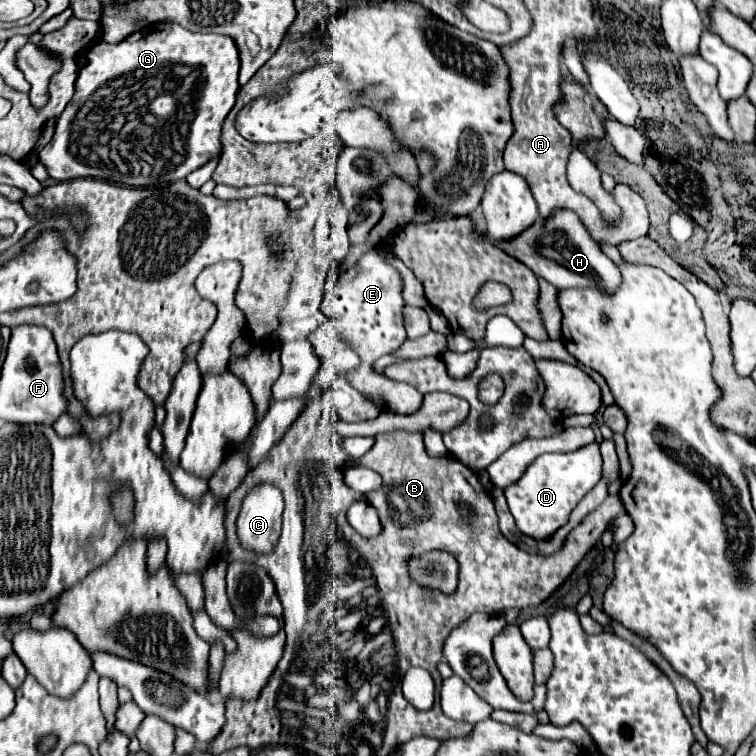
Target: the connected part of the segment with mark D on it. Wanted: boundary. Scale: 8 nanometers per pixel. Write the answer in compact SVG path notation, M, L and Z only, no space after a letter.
M592 442L576 452L568 454L542 454L538 456L524 476L504 490L512 516L520 532L532 538L548 538L556 528L568 522L572 508L592 490L602 476L602 454L600 444Z

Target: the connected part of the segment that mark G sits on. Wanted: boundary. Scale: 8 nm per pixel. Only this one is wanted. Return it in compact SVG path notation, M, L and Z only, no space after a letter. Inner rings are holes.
M168 26L158 32L144 28L116 46L98 42L88 52L86 66L78 72L74 98L58 116L52 142L42 149L38 159L46 166L48 176L58 182L100 178L146 188L158 182L182 180L220 156L222 126L240 88L238 70L238 50L230 38L192 34L182 26ZM110 82L116 86L108 88ZM134 82L142 86L134 86ZM134 108L140 108L140 112L144 108L144 114L156 120L154 128L134 126L138 118L124 118ZM112 120L114 124L130 124L130 144L122 142L126 128L108 128Z

